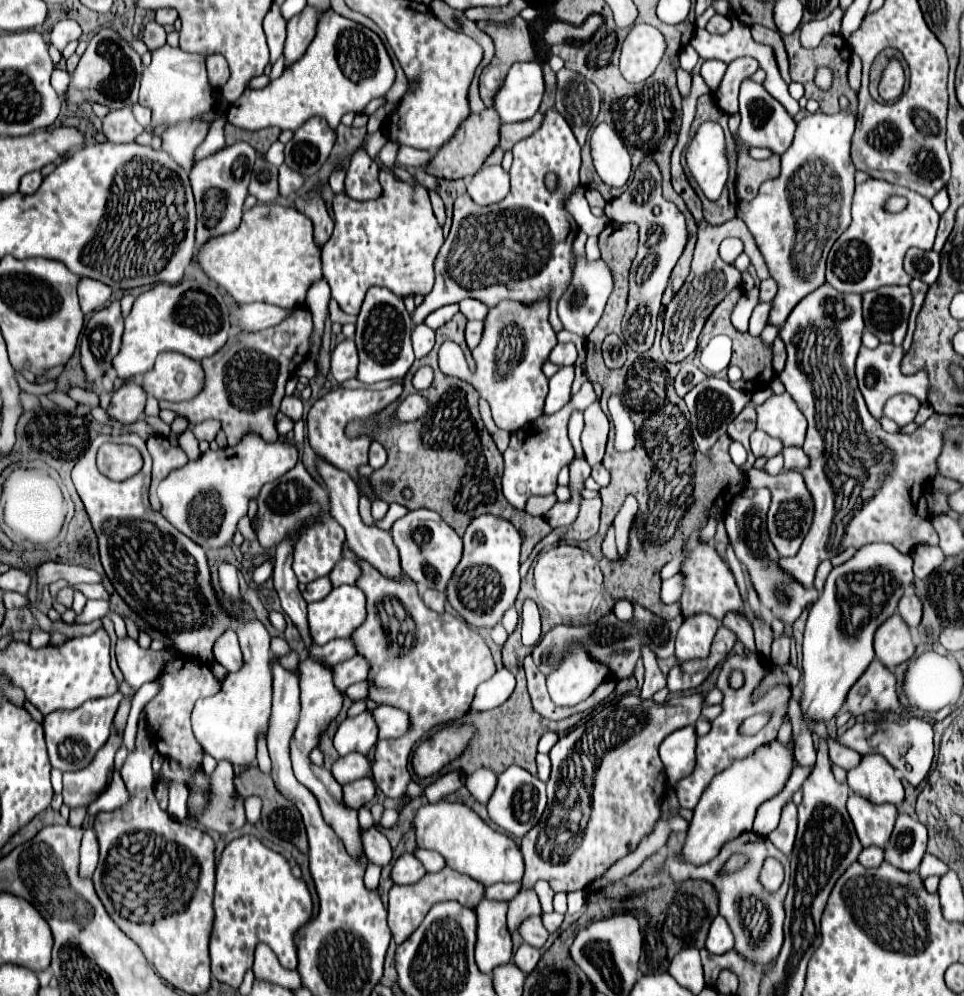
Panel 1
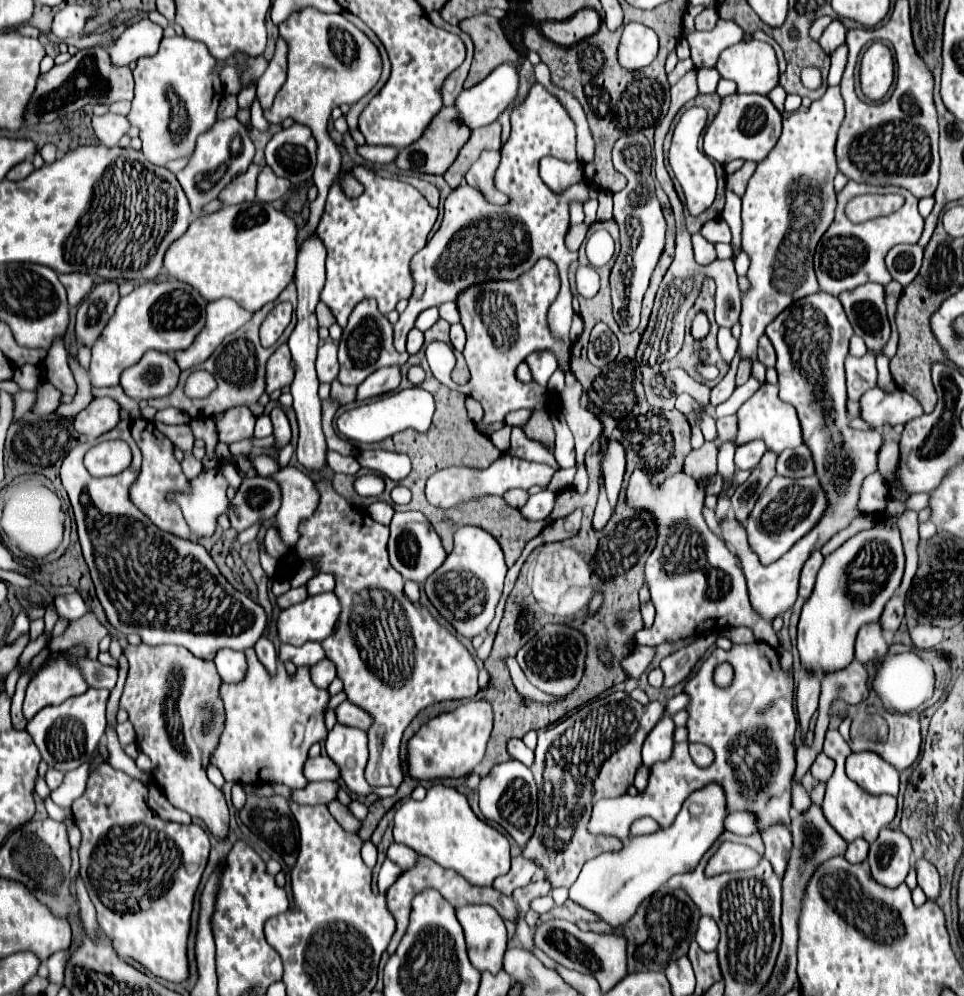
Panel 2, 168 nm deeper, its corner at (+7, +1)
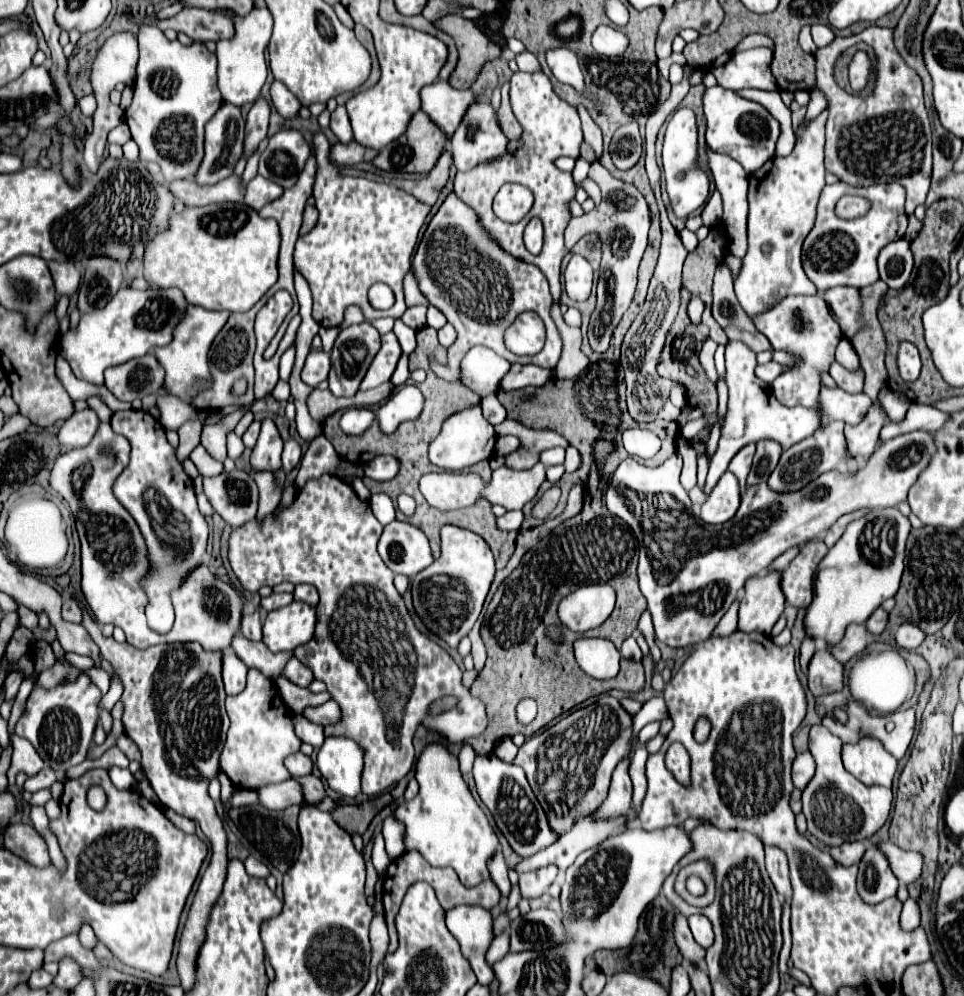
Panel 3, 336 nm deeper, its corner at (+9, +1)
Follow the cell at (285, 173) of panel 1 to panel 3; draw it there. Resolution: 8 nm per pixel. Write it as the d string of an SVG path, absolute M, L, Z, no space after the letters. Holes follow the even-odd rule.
M261 175L253 177L245 187L245 203L249 203L253 209L261 209L267 203L275 201L283 193L283 187L277 183L271 183L269 179L263 179Z

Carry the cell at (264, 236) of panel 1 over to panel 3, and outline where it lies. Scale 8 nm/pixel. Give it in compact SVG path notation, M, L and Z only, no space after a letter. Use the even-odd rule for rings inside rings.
M219 203L205 207L187 207L183 213L171 217L171 227L159 233L145 247L143 257L143 277L161 287L177 287L185 293L191 305L201 305L207 309L227 309L231 313L249 311L279 279L279 225L275 219L263 219L259 211L241 203Z

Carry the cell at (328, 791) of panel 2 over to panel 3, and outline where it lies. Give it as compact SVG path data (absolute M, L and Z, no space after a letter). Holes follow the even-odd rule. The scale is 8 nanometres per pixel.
M287 779L287 781L275 783L275 785L265 785L259 789L259 803L273 811L281 811L291 805L301 805L303 787L299 787L299 781L295 781L295 779Z

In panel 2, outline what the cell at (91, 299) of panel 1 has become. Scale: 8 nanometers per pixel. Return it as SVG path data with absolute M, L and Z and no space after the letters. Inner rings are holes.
M61 273L61 283L67 289L69 305L79 305L79 301L93 289L93 279L87 273Z

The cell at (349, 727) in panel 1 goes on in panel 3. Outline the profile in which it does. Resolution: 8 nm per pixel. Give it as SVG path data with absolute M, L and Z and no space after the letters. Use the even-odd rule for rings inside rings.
M327 737L317 753L317 769L331 789L345 797L361 793L363 749L347 737Z

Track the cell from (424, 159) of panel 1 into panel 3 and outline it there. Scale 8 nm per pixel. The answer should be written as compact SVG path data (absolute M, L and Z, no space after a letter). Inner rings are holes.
M337 143L331 147L331 159L337 163L337 165L357 165L361 161L373 161L375 155L379 155L379 151L375 149L369 149L369 147L363 147L361 143Z

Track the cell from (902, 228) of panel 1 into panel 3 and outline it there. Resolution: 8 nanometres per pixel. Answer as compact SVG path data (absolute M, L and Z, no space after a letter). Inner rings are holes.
M837 181L835 185L825 185L819 205L817 205L817 221L811 233L803 243L803 269L807 277L815 283L819 293L837 287L837 285L851 285L851 287L867 287L879 279L877 271L877 255L879 251L895 241L901 239L907 231L907 213L905 213L905 191L899 183L885 183L873 187L851 187L849 183ZM847 195L863 195L873 201L871 211L865 217L855 221L843 221L835 215L835 203Z

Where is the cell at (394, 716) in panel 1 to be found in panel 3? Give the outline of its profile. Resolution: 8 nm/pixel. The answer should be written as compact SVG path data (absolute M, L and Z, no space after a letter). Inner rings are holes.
M329 699L325 705L305 709L303 715L305 715L307 719L311 719L313 723L323 725L323 727L327 727L327 725L335 725L335 723L339 723L339 719L341 719L339 705L337 705L333 699Z

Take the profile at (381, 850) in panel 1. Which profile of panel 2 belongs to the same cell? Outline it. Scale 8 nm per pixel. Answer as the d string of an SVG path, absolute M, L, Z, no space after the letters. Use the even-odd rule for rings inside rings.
M333 799L331 803L327 803L327 809L329 809L329 813L337 819L337 823L339 823L345 831L351 831L351 833L357 831L359 819L355 819L355 817L351 815L351 811L349 811L345 805L341 805L337 799Z

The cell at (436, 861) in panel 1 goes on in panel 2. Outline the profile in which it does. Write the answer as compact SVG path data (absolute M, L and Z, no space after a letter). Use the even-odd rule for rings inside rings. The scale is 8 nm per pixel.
M391 843L391 847L387 849L387 859L391 859L401 869L407 869L407 867L413 867L413 863L417 859L417 853L413 849L407 849L405 845Z

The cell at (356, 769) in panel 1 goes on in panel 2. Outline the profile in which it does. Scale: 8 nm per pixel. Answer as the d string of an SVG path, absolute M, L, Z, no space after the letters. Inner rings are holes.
M309 757L303 765L303 775L307 781L337 781L337 765L327 757Z

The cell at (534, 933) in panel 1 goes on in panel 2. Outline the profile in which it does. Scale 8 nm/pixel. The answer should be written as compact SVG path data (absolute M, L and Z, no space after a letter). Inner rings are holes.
M417 857L417 863L415 863L411 869L403 871L401 877L399 877L399 879L389 887L389 891L387 891L387 905L389 905L389 911L393 913L395 921L397 921L397 931L395 931L395 935L393 935L393 939L391 939L389 947L387 947L387 953L389 953L389 955L395 953L399 941L401 941L405 929L407 929L407 923L409 923L407 917L409 917L409 907L411 907L413 895L417 895L417 891L423 891L425 887L433 887L433 889L437 889L439 893L443 893L443 897L445 897L453 907L463 907L463 905L491 905L491 907L497 909L497 913L499 913L503 919L509 919L509 921L515 921L515 919L517 919L517 905L513 903L511 897L499 893L499 891L493 889L493 887L475 887L475 885L469 885L469 883L467 883L461 875L457 875L455 871L445 869L445 867L437 865L435 861L431 861L431 859L427 859L427 857Z

